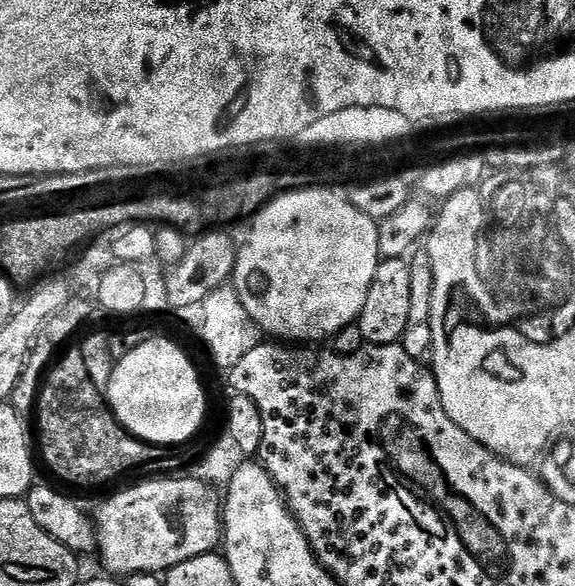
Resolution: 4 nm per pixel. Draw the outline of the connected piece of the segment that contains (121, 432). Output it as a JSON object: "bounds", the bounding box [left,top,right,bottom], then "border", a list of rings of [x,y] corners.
{"bounds":[36,350,167,488],"border":[[[81,350],[66,352],[53,361],[47,371],[38,394],[36,405],[36,444],[40,449],[40,460],[47,464],[66,484],[79,484],[82,488],[98,488],[101,484],[110,484],[121,478],[125,472],[138,468],[141,464],[150,464],[153,460],[162,460],[167,449],[133,436],[110,410],[103,389],[98,388],[88,375]]]}

